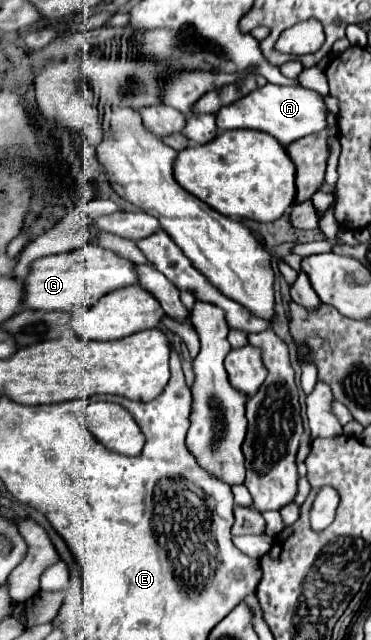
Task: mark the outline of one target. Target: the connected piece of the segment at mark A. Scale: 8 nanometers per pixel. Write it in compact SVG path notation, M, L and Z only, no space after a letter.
M266 84L266 86L250 92L250 96L244 96L242 100L228 104L226 108L220 108L216 116L218 116L218 130L220 132L234 130L234 128L262 130L262 132L274 136L282 146L290 144L302 136L316 134L326 128L324 98L318 92L306 90L302 86Z

